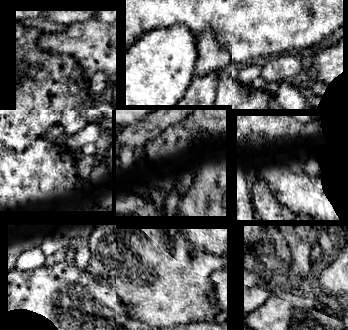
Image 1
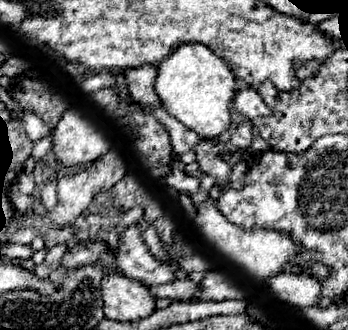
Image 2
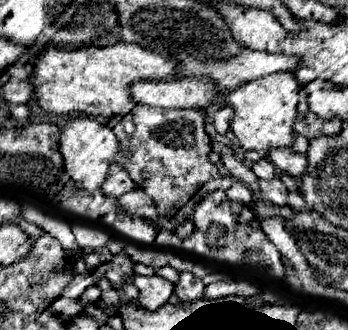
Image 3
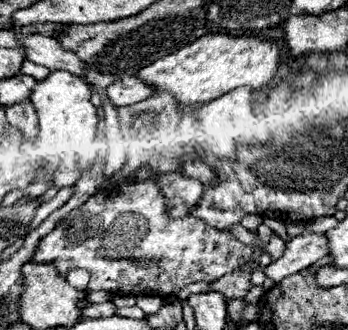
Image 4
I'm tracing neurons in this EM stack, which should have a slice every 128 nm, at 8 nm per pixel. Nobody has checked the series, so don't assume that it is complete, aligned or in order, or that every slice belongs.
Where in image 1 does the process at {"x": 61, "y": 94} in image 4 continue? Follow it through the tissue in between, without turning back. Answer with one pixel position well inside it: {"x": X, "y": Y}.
{"x": 144, "y": 82}

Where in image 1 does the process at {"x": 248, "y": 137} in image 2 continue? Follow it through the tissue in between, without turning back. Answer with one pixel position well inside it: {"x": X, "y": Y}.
{"x": 72, "y": 123}

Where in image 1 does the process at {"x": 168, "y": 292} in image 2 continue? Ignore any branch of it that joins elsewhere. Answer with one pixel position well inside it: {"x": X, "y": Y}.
{"x": 248, "y": 294}

